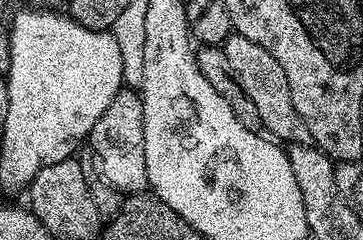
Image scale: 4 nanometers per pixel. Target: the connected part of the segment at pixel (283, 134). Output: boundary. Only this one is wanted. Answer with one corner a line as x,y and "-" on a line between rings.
237,33
229,36
222,48
226,59
230,62
230,69
234,71
238,79
239,86
257,108
261,126
265,130
268,129
269,131
266,131
279,140
292,138
290,140
293,144
307,144
310,138
307,133
303,132
301,119
294,111
289,84
278,61
257,41
246,39
245,36

